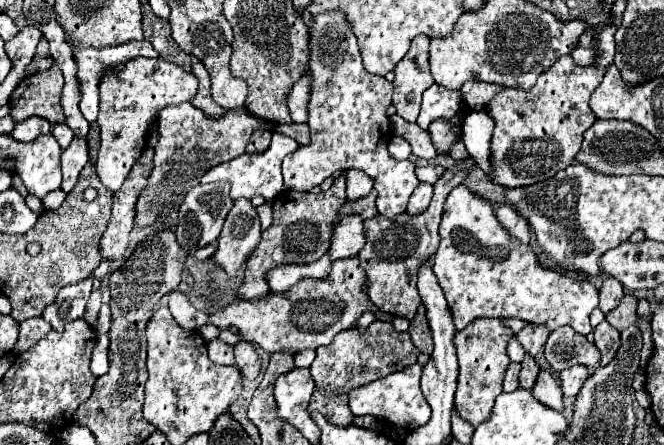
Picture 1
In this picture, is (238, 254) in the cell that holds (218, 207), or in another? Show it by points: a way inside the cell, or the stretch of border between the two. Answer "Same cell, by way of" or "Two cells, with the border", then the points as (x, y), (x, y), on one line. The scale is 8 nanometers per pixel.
Two cells, with the border (217, 242), (224, 221), (226, 220), (226, 217), (228, 216), (230, 209), (232, 209), (232, 207), (234, 206), (234, 202)

